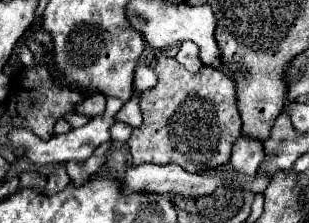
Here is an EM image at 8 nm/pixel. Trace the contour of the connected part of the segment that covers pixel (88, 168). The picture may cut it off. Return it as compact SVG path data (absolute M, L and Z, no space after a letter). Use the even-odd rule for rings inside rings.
M91 156L87 162L67 162L65 168L67 168L67 174L71 178L71 184L73 186L81 186L83 182L91 180L105 164L105 158L97 158L97 156Z

